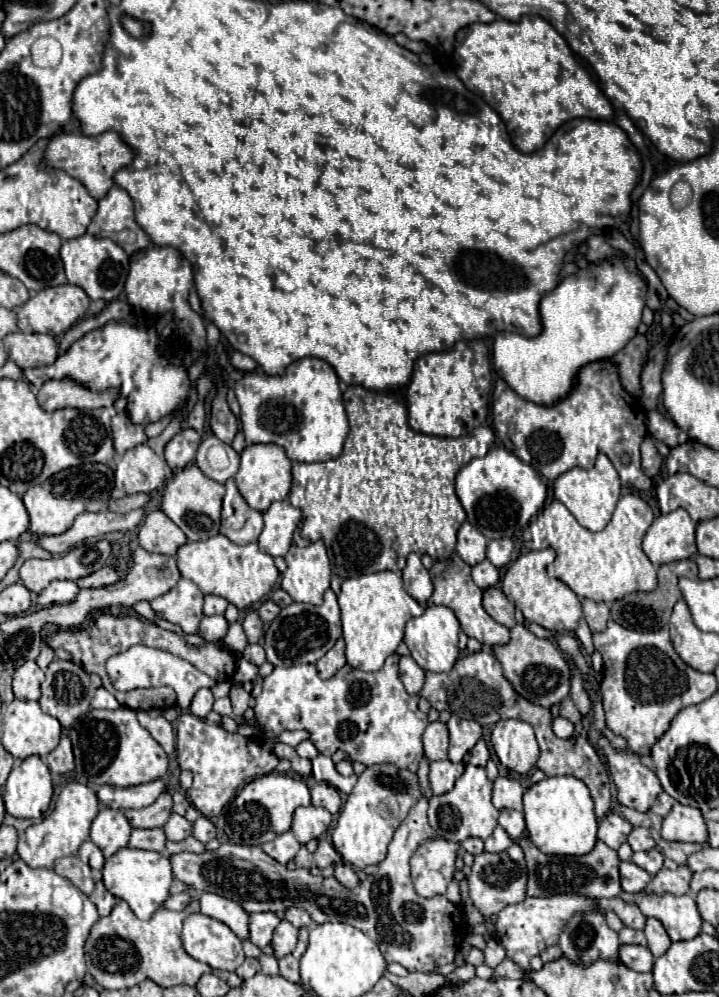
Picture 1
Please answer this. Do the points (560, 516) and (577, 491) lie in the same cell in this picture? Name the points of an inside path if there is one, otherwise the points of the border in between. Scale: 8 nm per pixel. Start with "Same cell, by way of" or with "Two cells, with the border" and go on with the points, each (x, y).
Two cells, with the border (552, 498), (560, 500), (584, 528), (588, 528), (592, 532), (599, 532), (610, 522), (614, 508), (623, 492)

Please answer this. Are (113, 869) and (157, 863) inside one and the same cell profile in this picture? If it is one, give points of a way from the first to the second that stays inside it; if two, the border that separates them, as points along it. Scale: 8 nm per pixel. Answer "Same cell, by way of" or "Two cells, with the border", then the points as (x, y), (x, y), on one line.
Same cell, by way of (157, 866)

